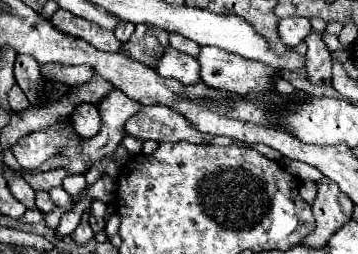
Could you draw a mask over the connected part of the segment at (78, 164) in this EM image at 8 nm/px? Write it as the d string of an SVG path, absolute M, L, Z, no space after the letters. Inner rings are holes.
M113 89L105 99L99 101L99 107L97 107L97 109L99 109L99 113L101 113L101 129L99 129L99 133L97 133L95 137L91 137L91 139L69 137L65 149L61 149L61 155L69 161L69 165L67 165L65 169L67 169L71 175L85 175L95 163L99 163L99 161L103 161L103 159L107 159L109 155L115 153L117 145L119 145L121 139L125 137L125 131L123 131L125 121L141 109L141 103L129 99L123 91Z

